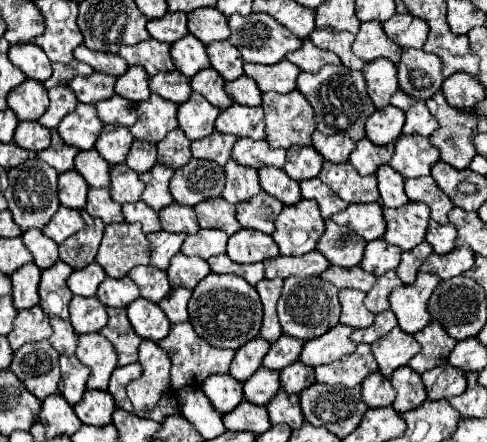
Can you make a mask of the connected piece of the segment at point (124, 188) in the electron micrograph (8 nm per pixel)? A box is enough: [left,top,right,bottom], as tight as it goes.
[111,164,143,202]

